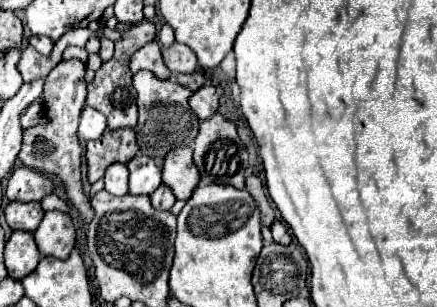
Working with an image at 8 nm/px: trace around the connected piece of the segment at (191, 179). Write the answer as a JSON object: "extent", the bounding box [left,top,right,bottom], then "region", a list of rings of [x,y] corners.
{"extent":[162,147,200,199],"region":[[[178,147],[172,149],[164,157],[162,165],[162,181],[174,191],[176,199],[190,199],[192,189],[200,181],[200,173],[196,165],[192,163],[192,149],[190,147]]]}

